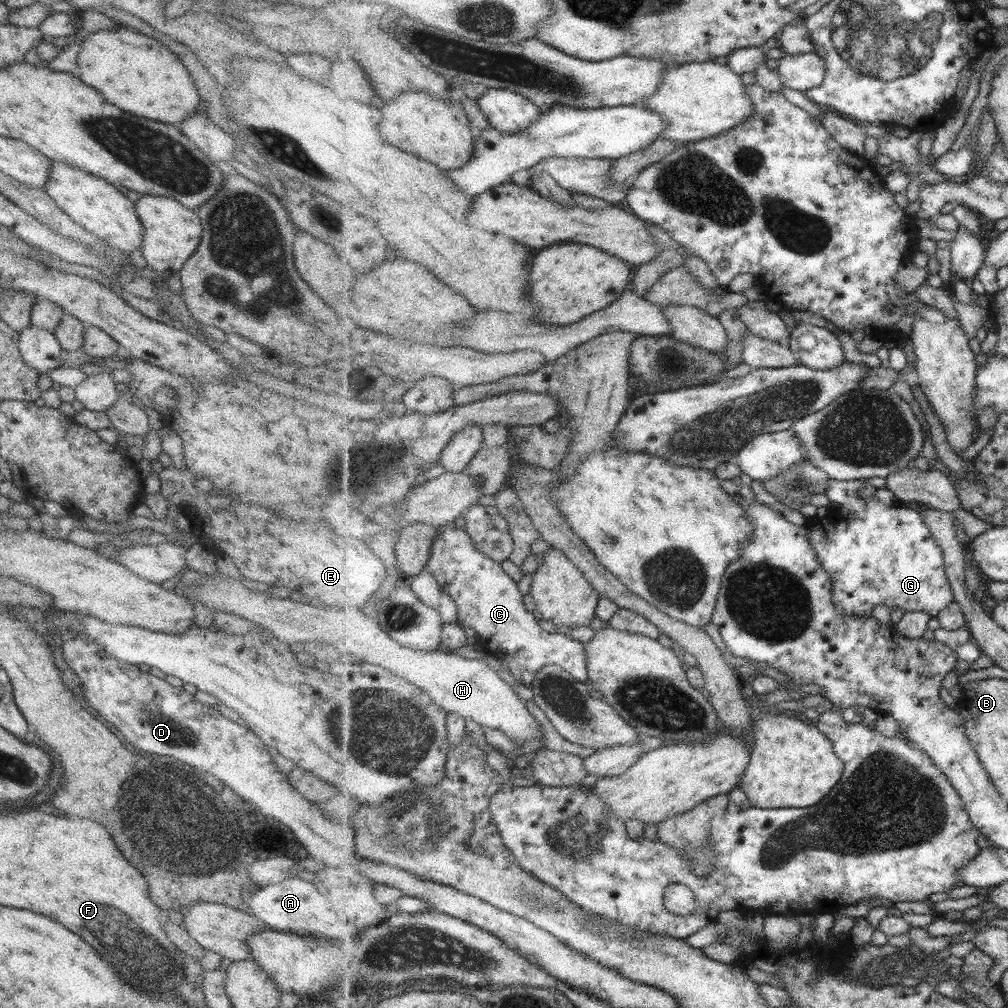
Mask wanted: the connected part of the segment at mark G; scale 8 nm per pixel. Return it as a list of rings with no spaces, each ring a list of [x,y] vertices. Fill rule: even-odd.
[[[829,480],[826,496],[831,502],[840,504],[838,512],[831,512],[831,516],[827,517],[807,518],[809,540],[834,582],[834,603],[842,615],[870,617],[877,604],[885,604],[889,609],[897,606],[907,613],[927,611],[937,617],[955,601],[946,573],[944,553],[941,546],[937,545],[937,538],[933,537],[915,505],[905,506],[902,502],[896,505],[883,504],[876,495],[862,500],[857,492],[863,487],[863,480]]]

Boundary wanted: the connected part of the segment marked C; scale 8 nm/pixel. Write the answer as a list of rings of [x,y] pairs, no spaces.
[[[441,526],[438,533],[426,569],[436,576],[439,584],[457,603],[457,623],[463,628],[473,628],[476,635],[489,642],[490,649],[501,654],[516,682],[531,686],[537,671],[548,664],[556,664],[588,684],[585,645],[565,632],[548,633],[543,630],[539,620],[528,611],[515,580],[501,568],[500,562],[477,548],[464,526]]]

